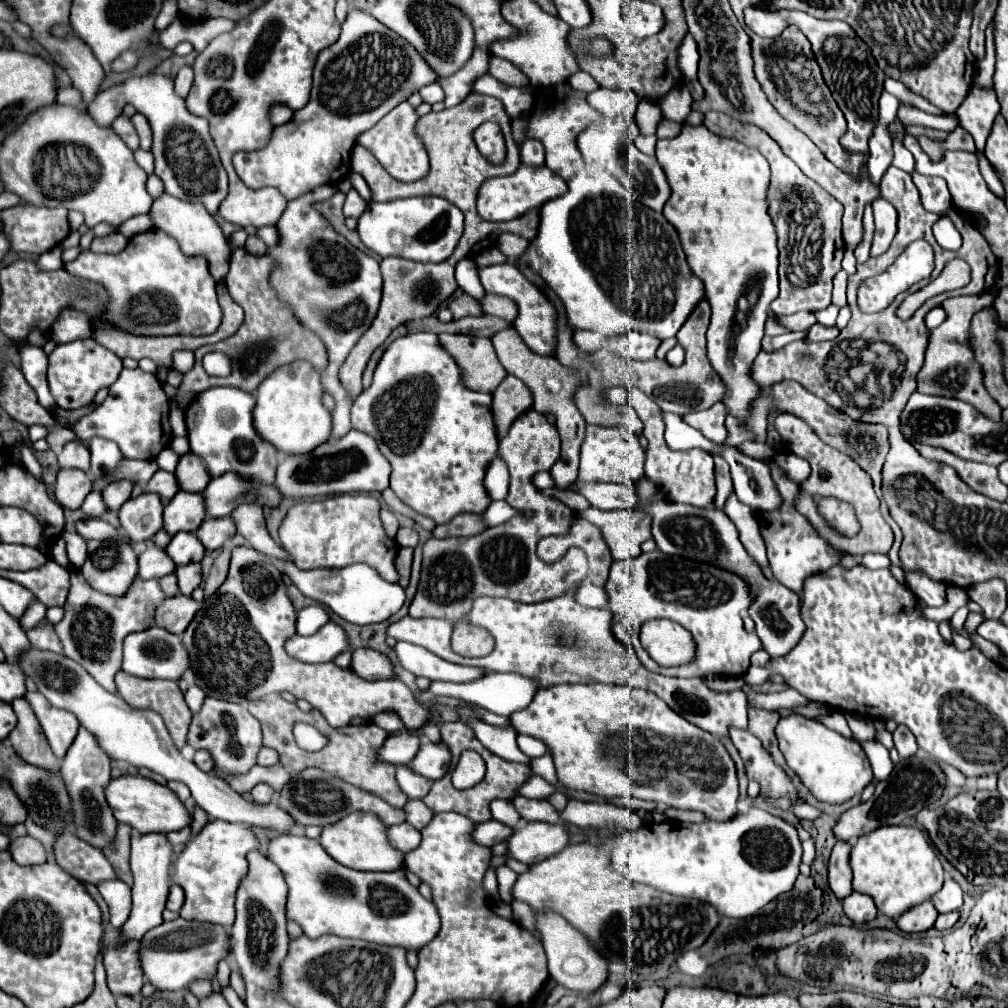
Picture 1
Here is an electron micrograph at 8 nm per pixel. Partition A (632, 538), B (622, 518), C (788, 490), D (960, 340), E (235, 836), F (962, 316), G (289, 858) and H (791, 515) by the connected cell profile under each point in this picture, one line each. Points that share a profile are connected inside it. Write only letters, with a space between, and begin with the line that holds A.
A B
C H
D F
E
G

